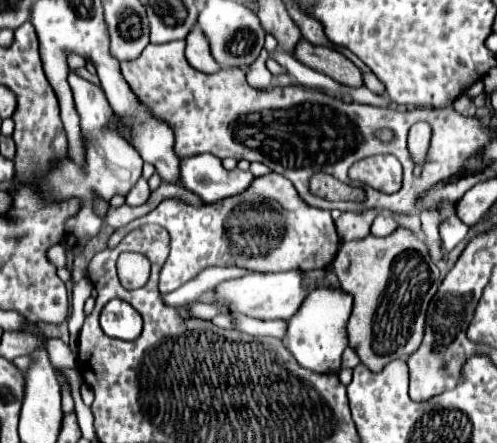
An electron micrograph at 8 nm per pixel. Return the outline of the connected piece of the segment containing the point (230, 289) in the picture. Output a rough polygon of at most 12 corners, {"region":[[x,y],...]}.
{"region":[[302,272],[248,274],[214,288],[228,312],[292,318]]}

